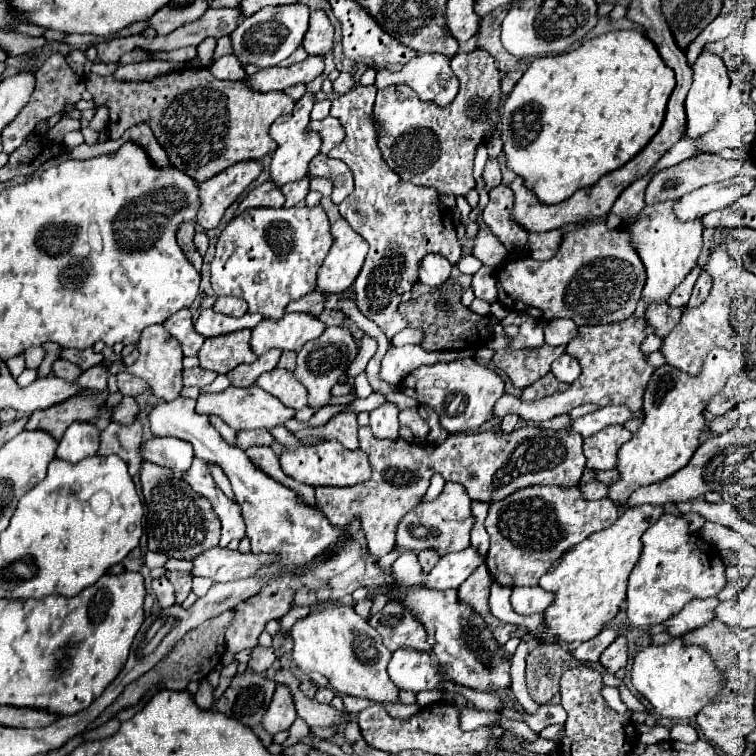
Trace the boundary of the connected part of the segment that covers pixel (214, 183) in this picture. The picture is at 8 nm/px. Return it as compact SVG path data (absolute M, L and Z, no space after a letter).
M260 160L250 162L236 162L228 166L214 178L200 184L200 210L198 210L198 224L206 230L216 228L226 212L226 208L258 178L262 172Z

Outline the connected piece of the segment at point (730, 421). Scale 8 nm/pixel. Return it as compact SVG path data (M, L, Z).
M730 408L724 416L718 416L718 418L712 420L710 430L712 430L714 434L724 434L724 432L730 430L738 420L740 420L740 412L738 412L738 408Z

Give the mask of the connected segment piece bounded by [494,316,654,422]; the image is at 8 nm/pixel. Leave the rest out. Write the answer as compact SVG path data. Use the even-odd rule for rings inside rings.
M634 316L618 324L580 326L578 336L566 346L570 356L574 356L582 368L582 374L570 384L570 388L566 392L552 394L538 402L522 402L516 396L504 394L494 406L494 416L504 418L506 414L514 412L524 420L538 422L538 420L550 420L560 414L568 414L572 408L580 404L596 404L598 408L630 406L630 410L640 410L642 394L654 372L654 368L646 364L646 356L640 352L640 344L646 338L644 328L646 318L634 318Z

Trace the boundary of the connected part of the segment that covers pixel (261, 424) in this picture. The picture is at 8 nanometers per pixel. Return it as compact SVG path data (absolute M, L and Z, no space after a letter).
M228 386L220 394L198 396L198 408L196 410L200 414L216 414L216 416L220 416L236 432L240 432L240 430L256 430L256 428L272 430L274 426L282 426L284 422L292 420L294 414L296 414L294 410L288 410L288 406L282 406L282 402L278 402L278 398L266 394L266 390L262 390L258 386L250 386L250 388Z

